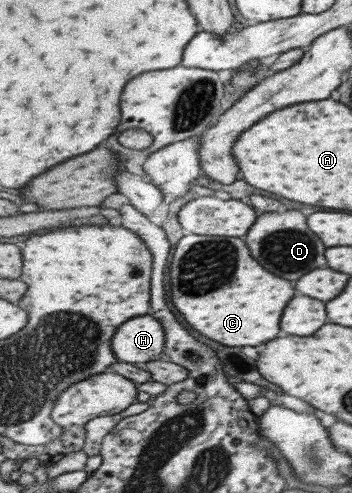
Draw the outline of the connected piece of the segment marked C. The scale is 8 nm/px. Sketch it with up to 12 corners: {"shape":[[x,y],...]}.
{"shape":[[189,233],[172,302],[226,346],[278,338],[296,284],[244,238]]}

